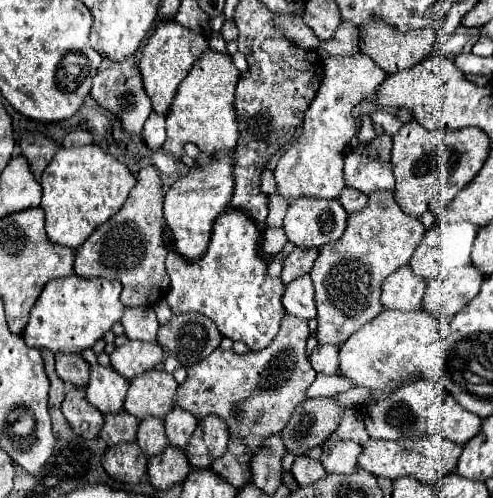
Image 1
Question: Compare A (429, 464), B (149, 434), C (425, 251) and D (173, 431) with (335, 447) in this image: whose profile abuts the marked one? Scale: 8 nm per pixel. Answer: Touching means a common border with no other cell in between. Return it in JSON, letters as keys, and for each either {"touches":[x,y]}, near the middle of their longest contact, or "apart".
{"A":{"touches":[358,457]},"B":"apart","C":"apart","D":"apart"}

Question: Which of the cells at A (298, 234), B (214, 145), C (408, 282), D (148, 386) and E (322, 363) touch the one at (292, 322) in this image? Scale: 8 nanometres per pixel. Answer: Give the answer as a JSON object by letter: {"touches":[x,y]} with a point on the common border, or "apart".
{"A":"apart","B":"apart","C":"apart","D":{"touches":[175,395]},"E":{"touches":[311,366]}}

